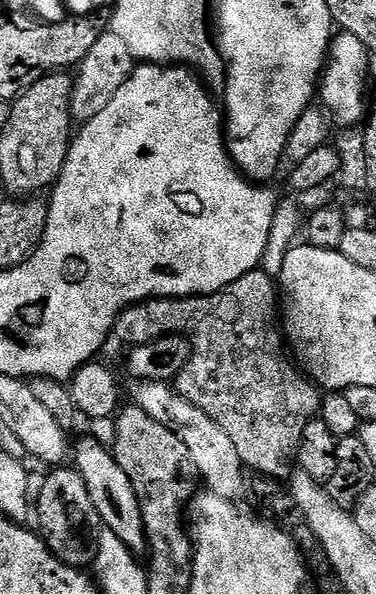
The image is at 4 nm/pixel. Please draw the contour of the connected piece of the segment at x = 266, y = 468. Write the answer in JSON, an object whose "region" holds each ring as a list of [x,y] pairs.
{"region":[[[255,270],[246,272],[244,278],[231,280],[227,288],[211,291],[204,296],[195,296],[185,303],[178,298],[143,299],[118,313],[117,323],[130,324],[131,334],[138,336],[134,338],[161,338],[181,332],[192,338],[190,361],[176,378],[176,390],[188,402],[204,410],[204,414],[208,414],[208,418],[212,418],[212,422],[216,422],[216,426],[220,426],[220,430],[224,430],[224,434],[232,438],[236,454],[240,454],[243,465],[251,473],[254,471],[262,476],[286,478],[291,475],[292,461],[302,446],[304,430],[319,415],[320,392],[299,371],[295,361],[282,353],[284,336],[280,331],[279,316],[280,292],[276,287],[275,277]]]}

